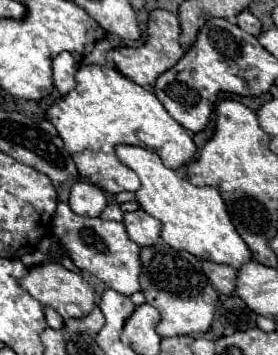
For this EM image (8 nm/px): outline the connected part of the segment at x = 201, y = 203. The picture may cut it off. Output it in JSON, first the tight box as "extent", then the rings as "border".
{"extent":[116,145,252,269],"border":[[[116,145],[116,155],[120,163],[124,163],[138,175],[142,185],[136,191],[136,201],[140,209],[144,209],[162,223],[160,235],[170,247],[176,247],[178,251],[190,251],[198,259],[210,259],[214,263],[224,263],[234,269],[240,269],[252,259],[252,253],[242,237],[236,233],[216,187],[192,185],[186,175],[185,166],[177,170],[164,167],[162,159],[146,147]]]}

